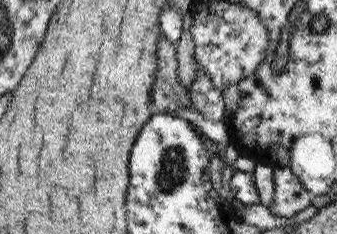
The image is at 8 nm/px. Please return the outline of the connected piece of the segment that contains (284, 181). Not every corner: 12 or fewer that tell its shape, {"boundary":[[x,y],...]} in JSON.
{"boundary":[[290,167],[274,172],[273,215],[293,217],[313,196]]}

